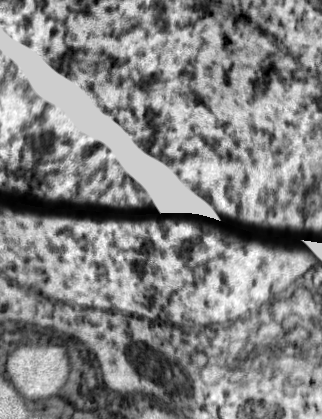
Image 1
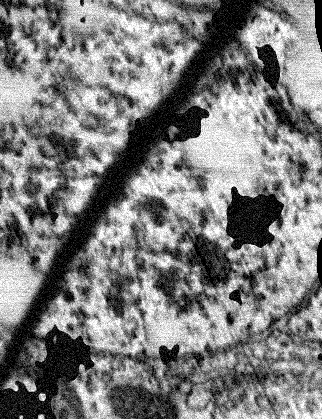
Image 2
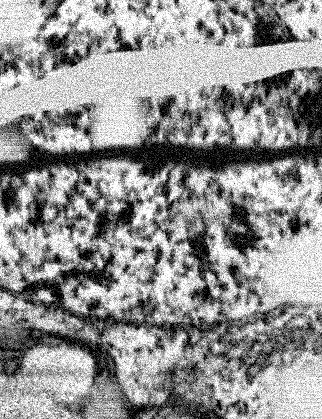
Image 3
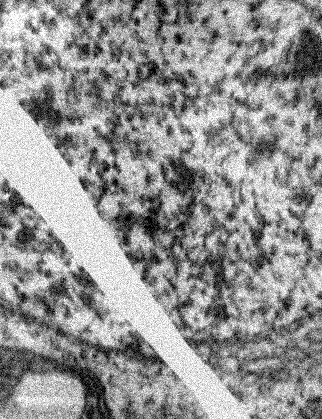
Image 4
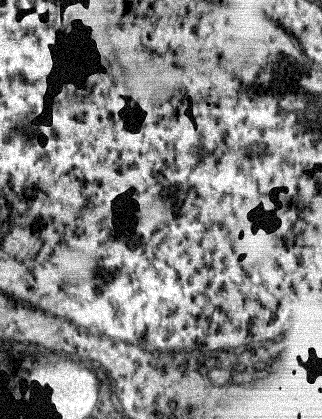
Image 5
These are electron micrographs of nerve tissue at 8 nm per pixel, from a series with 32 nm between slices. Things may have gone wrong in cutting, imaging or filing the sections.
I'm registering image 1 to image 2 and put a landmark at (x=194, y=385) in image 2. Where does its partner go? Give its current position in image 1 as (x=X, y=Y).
(x=209, y=360)

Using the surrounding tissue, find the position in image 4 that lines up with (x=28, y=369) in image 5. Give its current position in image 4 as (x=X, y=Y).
(x=19, y=376)

